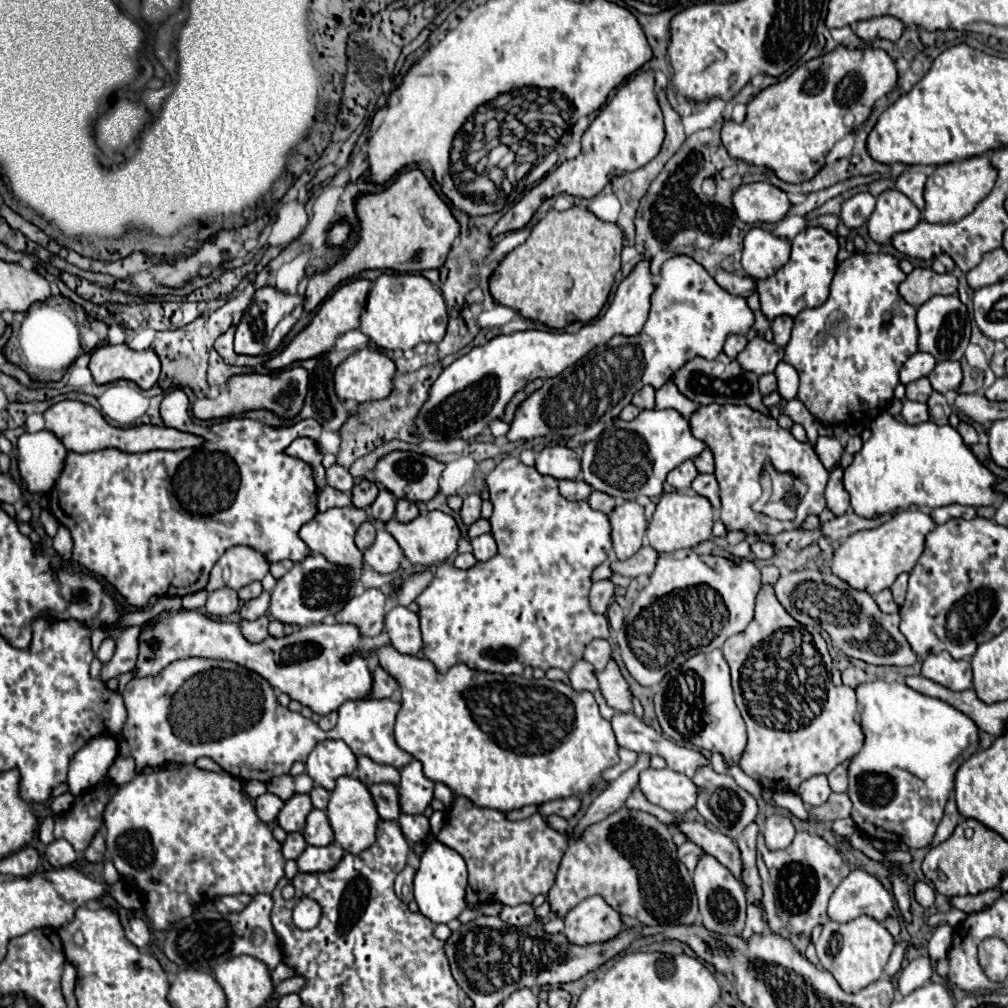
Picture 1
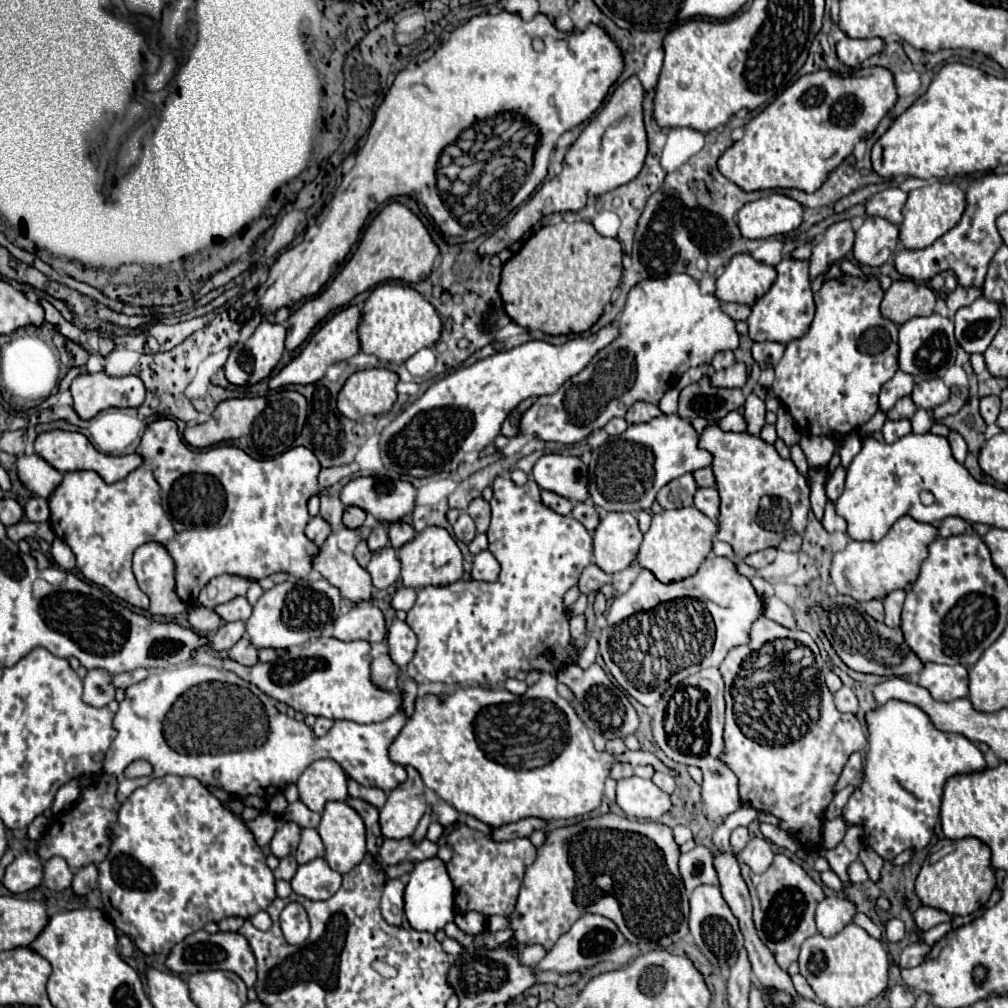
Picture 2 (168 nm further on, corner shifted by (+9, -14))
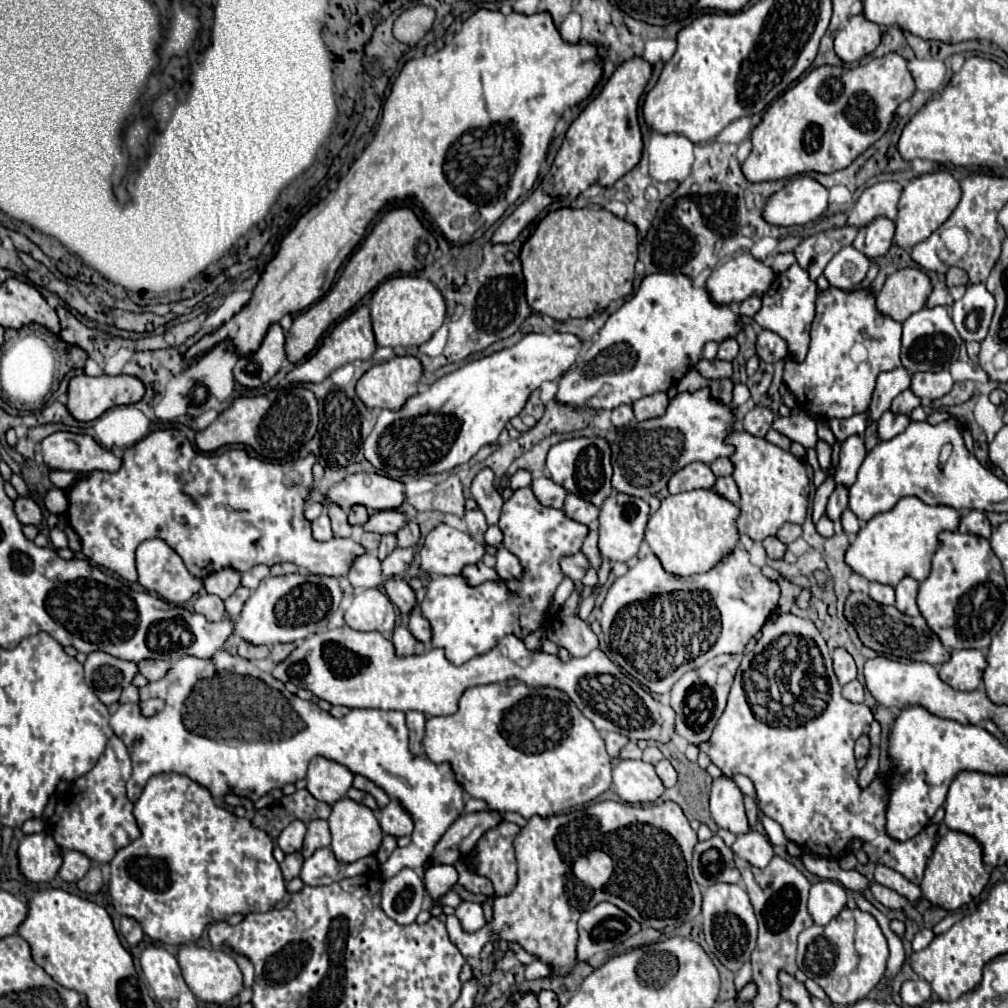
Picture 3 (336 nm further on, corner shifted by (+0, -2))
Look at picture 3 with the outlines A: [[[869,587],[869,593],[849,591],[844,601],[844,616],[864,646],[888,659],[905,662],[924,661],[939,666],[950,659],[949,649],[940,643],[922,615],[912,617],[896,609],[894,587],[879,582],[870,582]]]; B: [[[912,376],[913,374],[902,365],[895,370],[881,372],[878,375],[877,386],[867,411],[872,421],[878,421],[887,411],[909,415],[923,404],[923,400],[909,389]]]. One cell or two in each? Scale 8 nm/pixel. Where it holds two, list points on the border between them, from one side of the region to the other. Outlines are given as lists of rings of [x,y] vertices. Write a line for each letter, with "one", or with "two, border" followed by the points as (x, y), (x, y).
A: two, border (869, 593), (879, 603), (894, 605)
B: two, border (908, 389), (904, 389), (891, 402), (891, 410)

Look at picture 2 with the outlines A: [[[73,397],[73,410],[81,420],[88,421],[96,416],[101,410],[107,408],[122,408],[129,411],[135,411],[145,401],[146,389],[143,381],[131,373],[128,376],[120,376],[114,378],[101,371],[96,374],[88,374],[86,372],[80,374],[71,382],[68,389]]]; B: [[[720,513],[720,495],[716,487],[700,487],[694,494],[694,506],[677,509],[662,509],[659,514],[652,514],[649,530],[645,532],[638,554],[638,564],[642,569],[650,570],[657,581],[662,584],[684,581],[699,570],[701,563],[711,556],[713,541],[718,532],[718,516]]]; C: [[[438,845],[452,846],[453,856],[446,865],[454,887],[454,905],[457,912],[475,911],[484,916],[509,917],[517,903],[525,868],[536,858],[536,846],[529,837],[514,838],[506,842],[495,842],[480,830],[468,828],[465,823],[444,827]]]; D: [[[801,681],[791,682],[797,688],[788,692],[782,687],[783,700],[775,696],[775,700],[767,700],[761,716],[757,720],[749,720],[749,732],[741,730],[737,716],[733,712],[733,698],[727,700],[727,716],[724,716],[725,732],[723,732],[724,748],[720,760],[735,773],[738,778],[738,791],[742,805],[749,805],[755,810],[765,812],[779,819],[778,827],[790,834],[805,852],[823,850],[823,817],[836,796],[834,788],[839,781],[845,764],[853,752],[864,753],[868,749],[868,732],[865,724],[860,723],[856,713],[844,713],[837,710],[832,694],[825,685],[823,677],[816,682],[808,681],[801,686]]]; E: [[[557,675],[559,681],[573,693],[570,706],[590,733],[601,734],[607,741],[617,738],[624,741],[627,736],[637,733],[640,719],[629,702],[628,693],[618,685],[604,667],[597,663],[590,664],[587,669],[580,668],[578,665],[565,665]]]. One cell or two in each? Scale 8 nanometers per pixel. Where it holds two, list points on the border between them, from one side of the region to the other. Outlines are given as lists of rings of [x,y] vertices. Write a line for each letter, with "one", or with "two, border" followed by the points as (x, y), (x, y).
A: one
B: two, border (694, 504), (705, 514), (717, 523)
C: one
D: one
E: one

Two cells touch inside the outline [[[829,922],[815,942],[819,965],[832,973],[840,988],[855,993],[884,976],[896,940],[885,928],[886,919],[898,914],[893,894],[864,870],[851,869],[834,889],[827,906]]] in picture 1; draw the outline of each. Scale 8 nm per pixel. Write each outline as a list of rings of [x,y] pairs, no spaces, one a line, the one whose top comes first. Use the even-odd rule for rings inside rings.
[[[851,869],[851,872],[845,875],[844,880],[834,889],[834,893],[829,898],[827,913],[829,921],[833,922],[850,922],[858,916],[865,915],[870,916],[876,922],[885,924],[886,919],[897,915],[898,911],[893,894],[890,894],[890,891],[888,892],[888,889],[882,886],[878,877],[864,870]]]
[[[861,915],[850,922],[829,921],[823,926],[822,934],[815,942],[819,965],[832,973],[844,992],[858,992],[884,976],[884,968],[895,948],[896,940],[883,923]]]

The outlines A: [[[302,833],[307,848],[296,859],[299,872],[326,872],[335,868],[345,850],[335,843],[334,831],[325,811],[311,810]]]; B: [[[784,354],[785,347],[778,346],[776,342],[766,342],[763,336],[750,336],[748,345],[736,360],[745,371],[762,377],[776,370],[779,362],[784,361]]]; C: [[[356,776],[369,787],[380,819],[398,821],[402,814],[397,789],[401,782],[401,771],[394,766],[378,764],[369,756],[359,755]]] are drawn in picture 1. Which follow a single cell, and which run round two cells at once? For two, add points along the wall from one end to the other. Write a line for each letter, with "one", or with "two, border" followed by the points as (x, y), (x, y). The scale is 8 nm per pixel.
A: two, border (334, 843), (320, 845), (307, 845)
B: one
C: two, border (368, 786), (371, 783), (388, 782), (396, 787)

